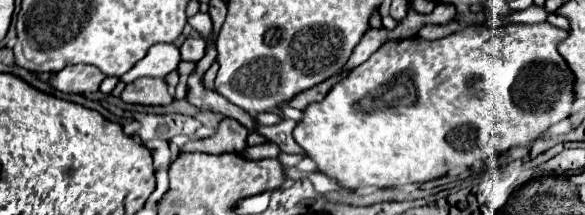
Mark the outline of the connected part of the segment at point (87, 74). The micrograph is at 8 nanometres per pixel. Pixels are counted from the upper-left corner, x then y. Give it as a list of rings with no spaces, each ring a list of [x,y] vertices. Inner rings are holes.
[[[70,65],[50,79],[50,85],[62,93],[86,93],[98,91],[104,81],[104,73],[94,65]]]

